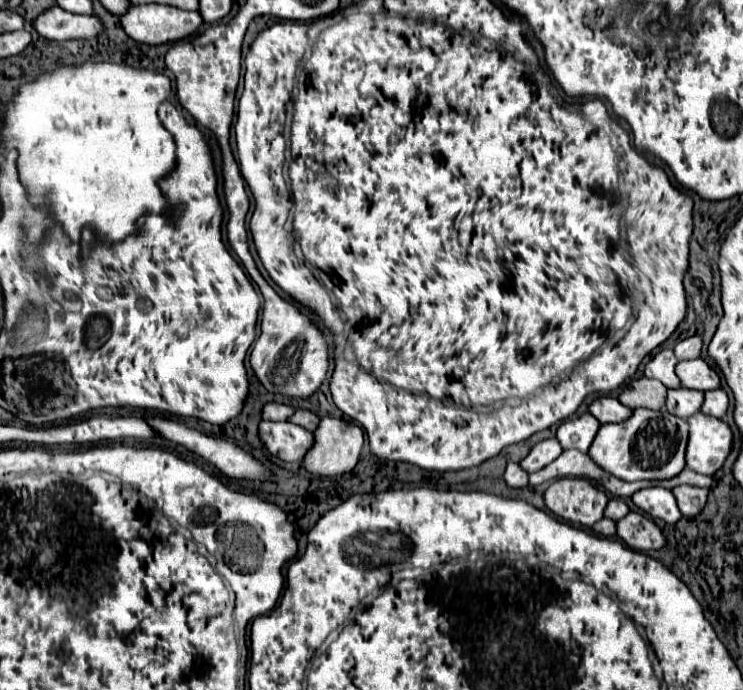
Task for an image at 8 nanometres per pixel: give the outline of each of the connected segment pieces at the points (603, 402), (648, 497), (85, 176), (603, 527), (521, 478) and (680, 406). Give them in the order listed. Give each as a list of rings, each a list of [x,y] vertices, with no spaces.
[[[603,396],[603,398],[597,398],[591,402],[589,406],[589,412],[601,422],[601,424],[607,424],[607,422],[623,422],[625,418],[631,416],[631,408],[627,408],[625,404],[621,404],[617,398],[613,396]]]
[[[645,488],[633,494],[633,502],[645,510],[651,518],[661,518],[669,524],[679,522],[681,510],[677,508],[677,500],[667,488]]]
[[[85,62],[81,66],[63,66],[63,68],[55,70],[55,72],[41,74],[35,82],[29,82],[29,84],[21,86],[19,94],[11,100],[11,104],[9,104],[7,112],[5,112],[5,118],[3,118],[3,130],[1,130],[3,144],[1,146],[15,146],[19,150],[19,160],[17,160],[19,178],[27,186],[29,200],[35,206],[39,206],[47,198],[51,202],[51,212],[53,212],[55,220],[63,226],[63,230],[67,232],[67,236],[73,242],[79,242],[81,230],[85,226],[91,226],[99,240],[105,240],[105,242],[111,244],[111,242],[123,240],[125,236],[133,234],[137,230],[137,220],[143,214],[147,214],[147,212],[155,212],[155,214],[167,212],[167,200],[163,198],[161,190],[157,188],[157,180],[167,176],[169,170],[175,164],[175,142],[173,142],[173,136],[163,128],[161,120],[157,118],[157,108],[159,108],[159,104],[163,100],[169,98],[169,94],[171,94],[171,80],[165,74],[151,72],[151,70],[135,70],[135,68],[129,68],[129,66],[107,64],[107,62],[103,62],[103,64]]]
[[[605,518],[605,520],[597,522],[597,524],[593,526],[593,530],[595,530],[597,534],[601,534],[601,536],[607,536],[607,538],[615,538],[615,536],[617,536],[617,522],[613,522],[613,520]]]
[[[509,462],[507,464],[507,470],[505,470],[505,482],[511,486],[511,488],[523,488],[529,484],[529,474],[515,462]]]
[[[683,386],[667,392],[667,410],[673,416],[689,418],[695,412],[699,412],[701,404],[703,404],[703,392],[689,390],[689,388],[683,388]]]

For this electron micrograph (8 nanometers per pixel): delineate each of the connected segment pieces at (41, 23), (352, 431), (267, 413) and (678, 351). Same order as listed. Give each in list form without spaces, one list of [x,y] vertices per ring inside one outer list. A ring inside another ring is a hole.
[[[59,6],[49,8],[35,20],[37,32],[47,40],[93,40],[105,32],[99,16],[77,16],[73,12],[65,12]]]
[[[323,418],[319,428],[315,430],[315,444],[313,448],[305,454],[303,458],[303,466],[313,472],[313,474],[319,474],[319,476],[337,476],[337,474],[345,474],[345,472],[351,472],[359,460],[359,454],[361,454],[361,448],[363,448],[363,430],[349,422],[349,420],[343,420],[343,418]]]
[[[267,402],[263,408],[263,420],[289,420],[289,416],[295,410],[287,404],[277,404],[277,402]]]
[[[689,336],[685,340],[681,340],[675,346],[675,356],[677,360],[691,360],[697,358],[701,352],[701,336]]]

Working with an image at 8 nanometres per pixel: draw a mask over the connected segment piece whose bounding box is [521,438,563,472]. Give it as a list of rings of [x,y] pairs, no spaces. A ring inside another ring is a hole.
[[[549,438],[549,440],[543,440],[539,442],[529,454],[525,460],[521,460],[521,466],[527,470],[527,472],[537,472],[541,468],[545,468],[547,464],[551,464],[555,458],[559,458],[563,452],[561,444],[557,438]]]

